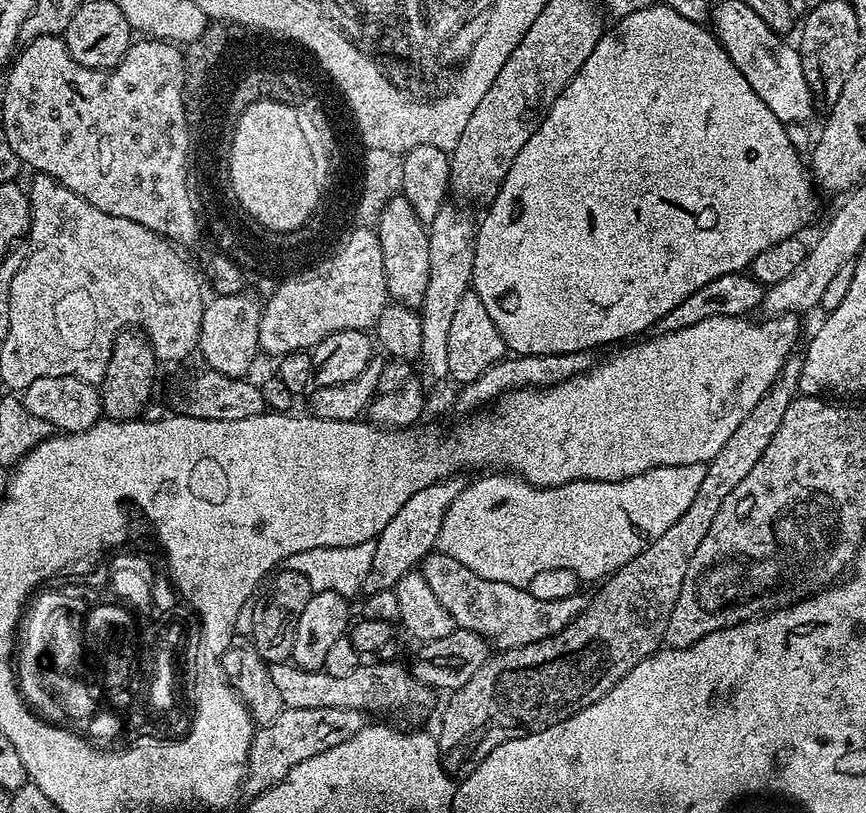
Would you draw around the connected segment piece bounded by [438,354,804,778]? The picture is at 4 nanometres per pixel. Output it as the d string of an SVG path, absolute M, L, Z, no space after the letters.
M793 354L782 366L780 377L773 382L770 390L758 398L758 406L738 422L738 430L726 438L726 446L714 454L714 458L709 460L702 478L702 486L698 486L698 494L694 494L694 502L686 509L686 514L662 534L654 542L638 552L630 562L626 562L619 570L612 573L599 585L600 588L585 603L582 614L574 618L558 634L550 638L542 638L538 642L530 642L526 646L517 648L505 648L489 655L488 661L466 682L466 686L455 689L448 700L448 705L444 708L444 713L440 716L440 761L442 766L448 771L448 775L453 778L463 778L469 776L476 765L490 754L502 742L528 736L532 732L541 732L544 728L554 726L574 714L578 710L586 710L602 694L606 694L638 662L642 662L647 656L653 656L660 651L664 644L666 626L670 622L670 614L674 610L674 602L680 596L682 590L682 578L686 578L686 566L690 566L690 558L694 558L694 550L698 550L698 545L702 538L706 538L710 525L714 522L714 517L718 515L718 506L726 501L730 490L742 482L746 474L758 466L758 458L766 454L766 446L770 446L770 438L778 432L778 426L782 426L782 418L786 418L786 410L796 401L800 390L800 379L802 378L803 355Z

